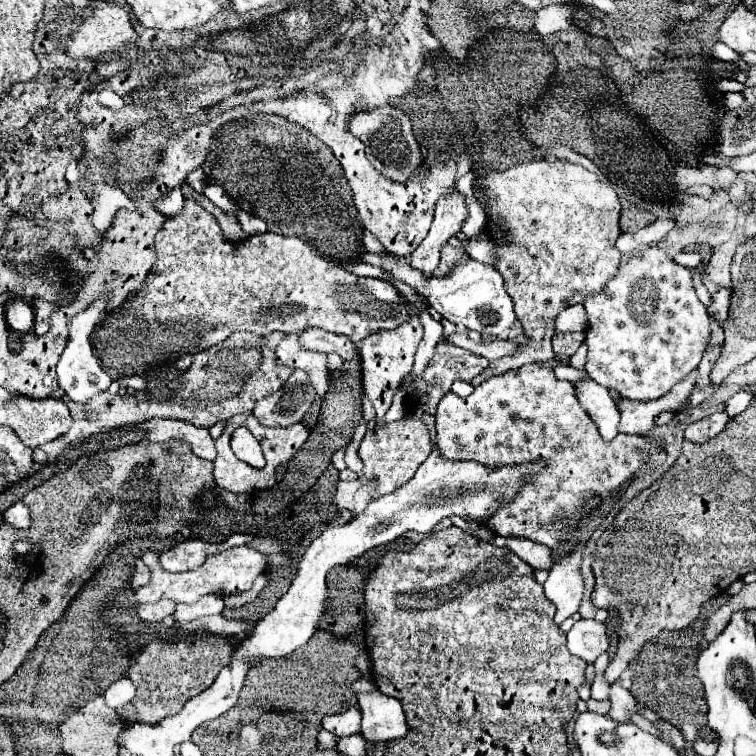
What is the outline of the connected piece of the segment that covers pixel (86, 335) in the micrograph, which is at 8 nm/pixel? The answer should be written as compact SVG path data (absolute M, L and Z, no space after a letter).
M98 299L94 301L86 311L78 313L72 321L70 321L70 337L68 337L68 343L66 343L66 349L58 361L58 385L60 389L76 403L86 403L90 397L106 391L112 383L112 377L100 367L100 363L96 361L94 353L92 353L92 347L90 347L90 333L94 331L96 323L104 319L106 311L106 299Z

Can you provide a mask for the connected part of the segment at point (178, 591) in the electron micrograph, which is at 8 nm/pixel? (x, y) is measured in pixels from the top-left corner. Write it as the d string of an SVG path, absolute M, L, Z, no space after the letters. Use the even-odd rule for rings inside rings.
M242 545L242 547L232 547L220 555L212 555L206 559L204 565L200 565L194 571L184 571L184 573L168 573L158 565L158 555L156 553L144 553L142 561L150 567L152 571L152 581L146 587L140 587L134 591L134 597L138 603L154 603L160 599L172 599L176 603L192 603L198 601L206 593L216 593L216 595L232 595L240 591L248 591L252 587L252 581L260 575L260 553Z

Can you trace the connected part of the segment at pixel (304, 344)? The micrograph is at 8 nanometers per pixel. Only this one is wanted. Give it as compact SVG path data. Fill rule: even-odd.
M304 329L298 335L298 343L302 349L318 351L318 353L338 353L342 359L352 359L358 355L358 347L348 341L348 337L338 333L328 333L322 329Z

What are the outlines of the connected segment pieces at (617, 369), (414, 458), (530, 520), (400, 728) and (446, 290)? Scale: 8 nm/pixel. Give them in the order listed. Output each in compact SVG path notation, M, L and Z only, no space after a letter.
M650 247L648 251L630 257L630 261L622 265L618 275L608 283L606 291L588 297L584 307L588 311L588 357L584 369L598 385L614 389L620 397L630 401L652 401L666 395L678 381L698 367L710 337L708 311L696 295L692 273L674 263L660 247Z
M400 419L392 421L384 427L374 427L366 433L362 445L360 445L360 459L364 461L364 469L360 473L360 479L370 479L372 475L378 477L378 495L392 493L396 487L404 485L408 479L414 477L420 463L430 455L430 435L428 427L422 419Z
M524 365L520 369L506 371L504 375L486 379L466 399L448 393L436 409L436 433L436 447L440 449L440 455L444 459L476 461L488 467L544 461L544 469L536 473L536 477L532 477L530 485L522 485L520 493L516 493L512 501L502 501L498 509L482 523L496 535L524 537L548 545L550 549L560 549L564 545L564 539L560 539L560 535L572 535L578 529L580 521L594 519L598 515L598 507L588 509L586 501L590 501L592 497L600 497L600 501L614 497L624 489L624 485L636 481L646 471L652 471L666 461L662 439L618 433L616 439L604 441L590 415L580 407L574 385L556 379L550 369L542 369L538 365Z
M378 693L358 695L362 713L362 735L370 743L388 743L402 739L408 733L408 721L402 703L394 697Z
M364 253L362 259L370 265L376 265L376 267L382 267L382 269L390 271L396 279L408 283L420 295L428 297L430 307L436 309L442 317L446 317L448 321L452 321L458 327L474 329L474 331L482 333L484 337L498 337L500 333L510 329L516 321L514 309L510 305L510 295L506 293L502 275L492 265L484 265L480 261L474 261L474 259L466 257L452 269L450 275L446 275L442 279L436 279L436 277L424 279L420 275L420 271L412 269L408 259L404 259L404 257L394 257L394 255L380 257L380 255L372 255L372 253Z

